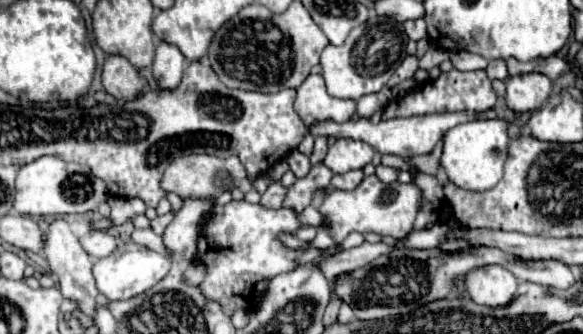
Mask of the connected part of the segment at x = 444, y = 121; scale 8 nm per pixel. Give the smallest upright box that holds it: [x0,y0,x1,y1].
[308,113,476,157]

